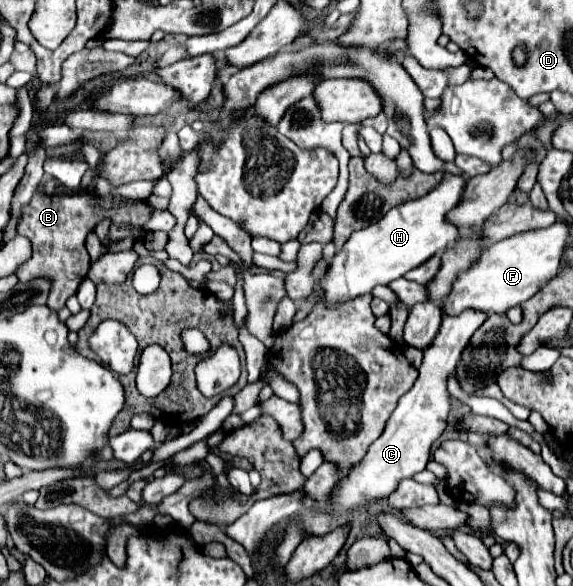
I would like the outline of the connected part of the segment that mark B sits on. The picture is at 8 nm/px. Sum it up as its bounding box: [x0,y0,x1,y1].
[16,192,152,310]

